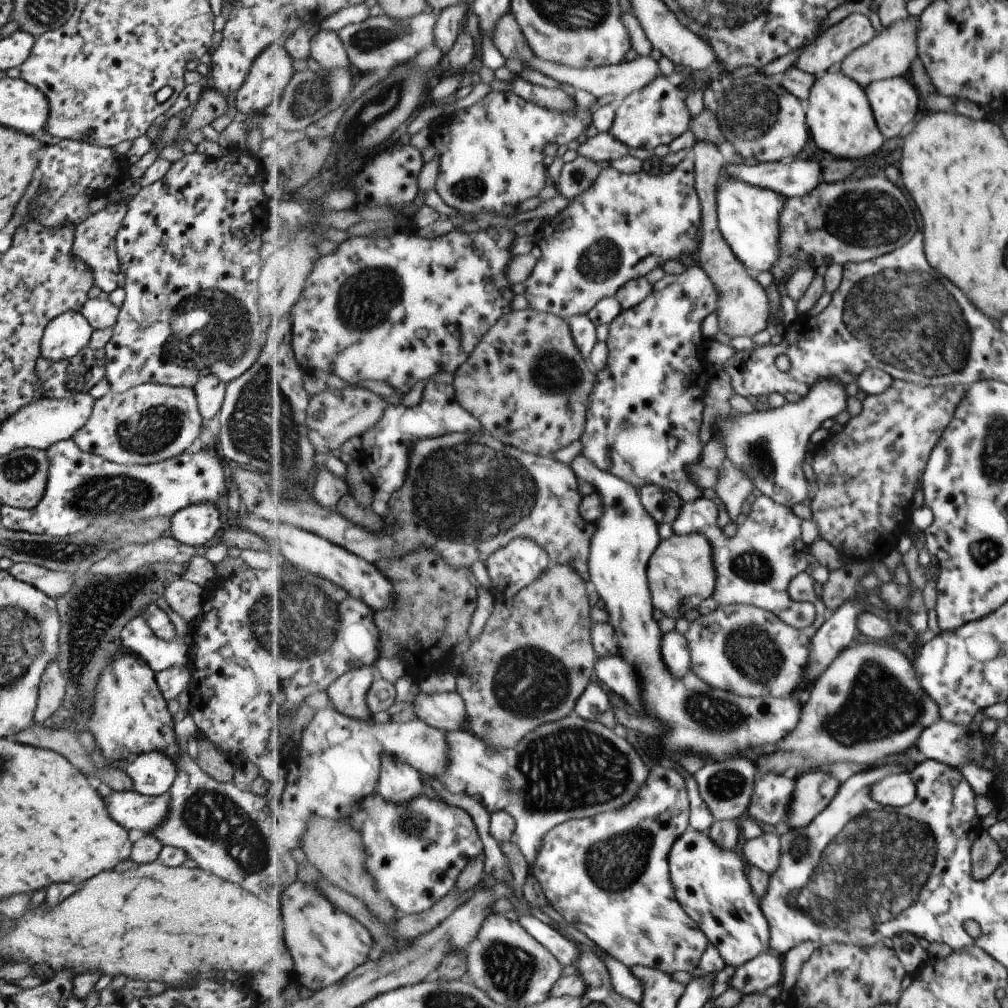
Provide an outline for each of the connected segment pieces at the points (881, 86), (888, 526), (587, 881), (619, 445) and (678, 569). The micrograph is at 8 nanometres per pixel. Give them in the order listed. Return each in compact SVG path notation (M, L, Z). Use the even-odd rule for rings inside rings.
M904 77L873 81L866 91L886 139L903 136L903 130L917 120L921 98L915 85Z
M894 379L892 385L878 395L868 395L862 402L861 412L849 419L841 431L832 435L830 438L821 441L817 445L817 451L813 453L813 462L809 468L809 471L815 473L818 478L817 489L812 493L809 500L809 505L812 508L813 520L817 523L820 537L827 540L839 550L851 562L879 562L883 561L887 556L891 554L895 548L897 548L897 540L899 536L907 529L908 522L911 518L913 508L913 494L915 494L915 488L920 486L922 489L922 476L925 470L925 466L930 461L931 453L934 451L935 443L942 436L942 432L945 430L947 424L951 420L953 410L957 406L957 403L961 400L961 396L965 394L966 390L963 390L961 386L921 386L914 382L907 382L901 379Z
M655 766L651 776L647 779L647 783L642 786L641 792L629 805L623 809L607 811L593 818L575 819L574 821L564 822L562 825L556 826L551 833L546 836L546 840L542 846L542 852L536 862L533 872L540 880L544 888L547 898L554 906L554 909L562 916L562 920L568 925L575 927L577 930L585 934L594 944L607 951L612 957L621 961L630 968L635 966L655 967L667 974L675 974L679 970L685 970L690 973L699 966L701 956L707 950L707 944L710 939L702 931L702 927L687 914L685 907L677 900L676 888L674 887L670 871L670 852L674 848L675 842L690 828L690 795L688 786L686 785L683 774L679 774L673 768L663 768L663 766Z
M695 260L693 266L690 266L683 274L667 275L654 286L654 292L635 309L623 310L622 313L609 325L609 328L603 332L604 339L610 348L610 355L607 366L603 370L597 371L598 381L596 382L594 392L590 396L590 410L586 418L586 432L583 433L582 441L584 444L583 454L590 458L601 470L613 473L619 478L631 483L634 487L646 488L657 486L663 489L671 489L676 492L684 502L693 502L701 498L704 494L691 479L689 468L695 463L701 463L703 446L699 434L701 434L701 424L703 424L703 410L705 410L705 395L708 393L709 382L717 371L717 366L711 363L703 354L702 346L706 343L703 336L703 322L709 314L716 312L718 307L718 290L711 280L707 271L700 266L699 261Z
M673 534L663 539L650 560L649 580L654 605L665 615L683 618L689 610L699 608L707 598L714 596L717 571L714 565L713 547L704 534Z

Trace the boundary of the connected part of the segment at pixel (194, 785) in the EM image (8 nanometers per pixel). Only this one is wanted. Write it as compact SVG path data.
M179 709L172 716L172 731L178 753L176 756L176 775L169 787L170 802L168 813L159 828L151 834L162 844L171 845L183 850L187 858L195 861L197 868L211 872L227 882L237 884L239 888L251 892L253 896L259 896L261 902L273 902L281 904L282 896L286 890L298 880L298 857L282 846L274 848L269 846L270 830L270 803L268 790L259 786L251 788L239 787L229 781L220 783L214 778L207 776L195 761L187 755L187 738L194 736L198 731L187 710Z

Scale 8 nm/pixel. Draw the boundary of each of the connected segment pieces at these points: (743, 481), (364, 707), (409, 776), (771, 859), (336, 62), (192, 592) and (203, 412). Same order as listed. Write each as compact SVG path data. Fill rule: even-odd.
M729 459L719 469L718 479L713 489L724 503L729 517L735 520L746 510L747 496L755 487L746 472L737 468Z
M365 665L344 674L327 690L329 705L351 719L372 722L373 714L367 702L368 692L377 678L376 669Z
M383 753L377 792L391 802L410 801L419 796L424 788L419 773L403 760L398 761L391 753Z
M769 828L761 836L746 841L742 848L744 857L749 863L758 866L770 875L778 869L781 851L781 837Z
M320 29L313 37L312 58L325 69L347 69L352 64L339 33L334 30Z
M183 578L175 579L164 591L167 606L189 624L199 614L204 590Z
M208 374L199 378L191 389L194 392L199 414L207 421L218 414L224 399L225 383L215 375Z

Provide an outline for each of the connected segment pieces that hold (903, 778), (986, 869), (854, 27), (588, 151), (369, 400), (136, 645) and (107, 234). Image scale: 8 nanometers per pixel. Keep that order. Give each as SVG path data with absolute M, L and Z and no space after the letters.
M911 773L885 777L872 787L872 797L882 805L902 808L910 805L918 796L918 787Z
M983 830L970 848L970 875L976 881L986 879L1004 858L998 844Z
M850 13L842 21L823 31L819 37L807 46L795 65L805 72L813 73L817 78L821 77L829 70L839 68L842 62L850 54L853 54L853 51L871 42L875 37L875 30L873 30L873 24L871 24L868 15Z
M597 133L576 146L577 153L603 165L611 164L627 154L627 145L617 140L613 134Z
M347 385L337 390L325 389L311 397L306 423L311 442L319 454L333 452L355 436L361 438L384 418L389 406L382 396L358 385Z
M139 613L130 618L121 629L120 644L125 650L143 659L156 673L172 666L183 666L188 648L182 639L173 638L165 642L157 638Z
M123 203L109 204L102 210L95 211L93 214L89 213L88 217L78 222L74 228L71 252L75 258L85 264L87 272L91 274L93 284L108 296L110 292L117 288L117 272L120 270L114 247L114 238L125 211L126 208Z

